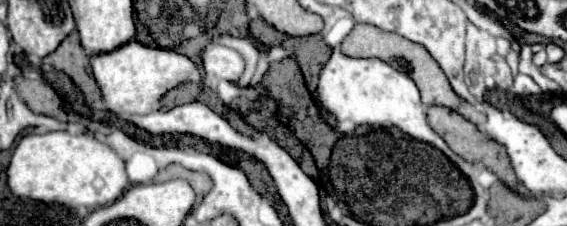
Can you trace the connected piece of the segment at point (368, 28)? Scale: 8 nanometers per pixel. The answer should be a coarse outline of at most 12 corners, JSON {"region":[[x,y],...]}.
{"region":[[360,23],[342,41],[348,57],[374,57],[416,83],[424,105],[476,125],[484,113],[452,91],[422,45]]}

